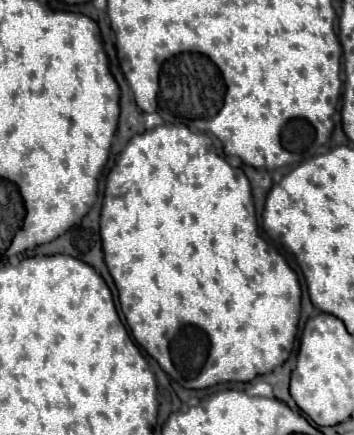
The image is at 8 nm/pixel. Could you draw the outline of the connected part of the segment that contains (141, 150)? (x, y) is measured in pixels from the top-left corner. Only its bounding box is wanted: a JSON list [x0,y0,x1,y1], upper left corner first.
[100,126,300,388]

